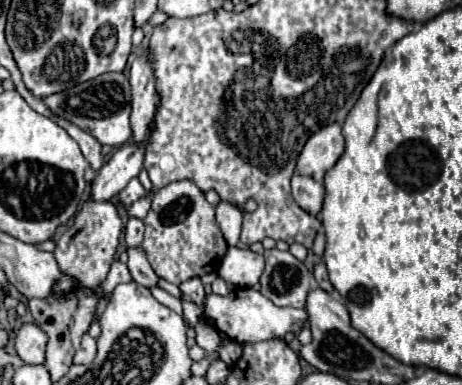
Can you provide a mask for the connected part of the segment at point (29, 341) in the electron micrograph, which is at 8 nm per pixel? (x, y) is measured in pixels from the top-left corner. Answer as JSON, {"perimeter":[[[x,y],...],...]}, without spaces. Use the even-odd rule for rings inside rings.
{"perimeter":[[[24,323],[20,331],[16,333],[16,353],[18,357],[28,363],[28,365],[42,365],[46,357],[46,333],[34,325],[34,323]]]}

